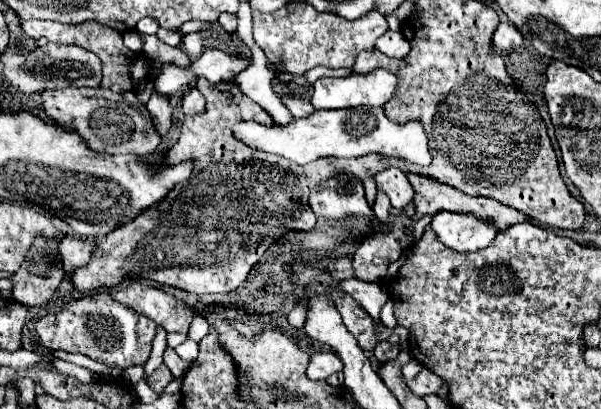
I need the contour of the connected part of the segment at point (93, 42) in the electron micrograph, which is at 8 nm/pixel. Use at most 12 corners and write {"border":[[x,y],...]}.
{"border":[[23,23],[25,35],[79,45],[103,61],[103,85],[133,91],[147,79],[121,33],[97,23]]}

